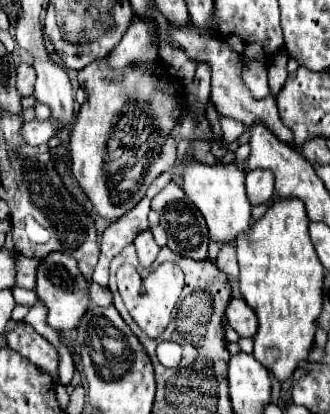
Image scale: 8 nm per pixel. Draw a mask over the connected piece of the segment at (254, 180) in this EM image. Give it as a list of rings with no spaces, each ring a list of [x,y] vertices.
[[[266,169],[246,173],[246,195],[252,205],[262,205],[274,195],[274,175]]]

